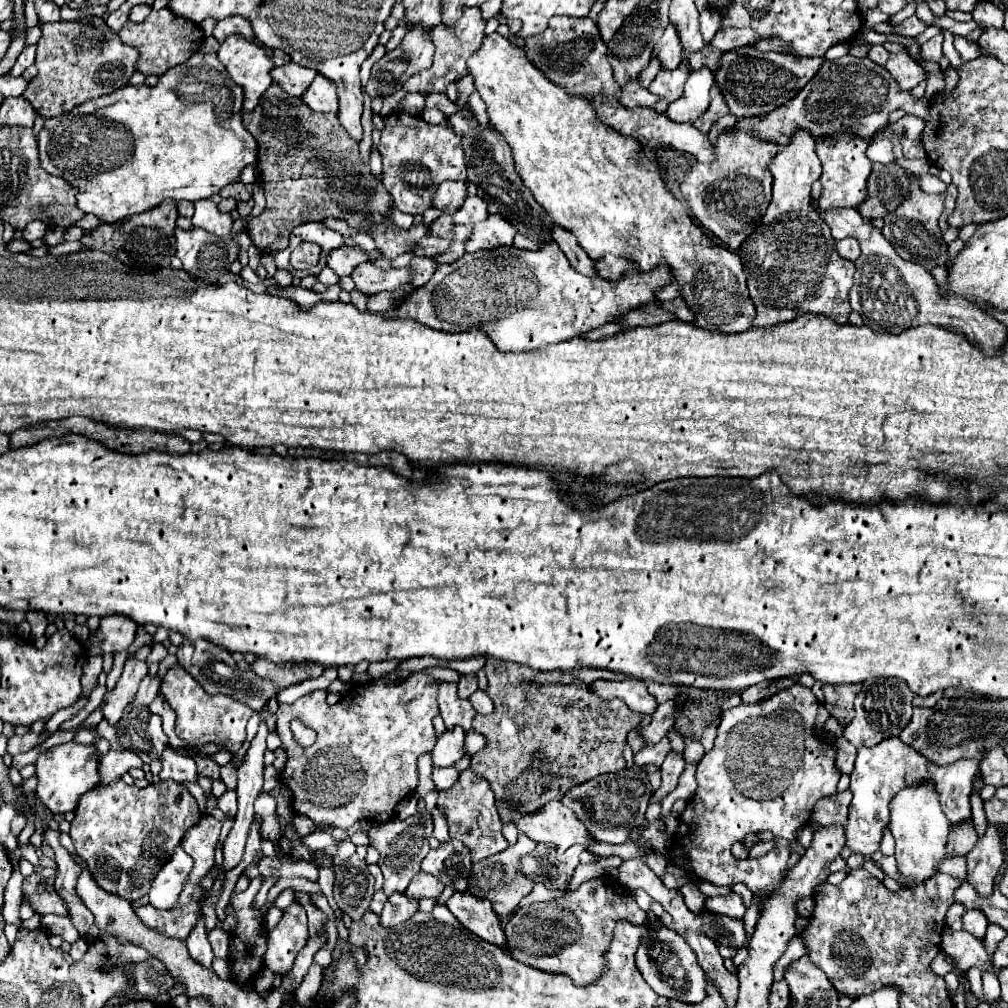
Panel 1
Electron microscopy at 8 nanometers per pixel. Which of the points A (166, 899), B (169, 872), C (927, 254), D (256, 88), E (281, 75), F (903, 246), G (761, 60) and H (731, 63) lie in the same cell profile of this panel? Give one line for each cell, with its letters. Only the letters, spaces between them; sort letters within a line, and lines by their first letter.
A B
C F
D
E
G H

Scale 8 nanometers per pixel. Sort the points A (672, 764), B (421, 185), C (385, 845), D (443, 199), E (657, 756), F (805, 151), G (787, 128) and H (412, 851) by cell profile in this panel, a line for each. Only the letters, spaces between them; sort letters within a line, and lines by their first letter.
A
B
C H
D
E
F
G

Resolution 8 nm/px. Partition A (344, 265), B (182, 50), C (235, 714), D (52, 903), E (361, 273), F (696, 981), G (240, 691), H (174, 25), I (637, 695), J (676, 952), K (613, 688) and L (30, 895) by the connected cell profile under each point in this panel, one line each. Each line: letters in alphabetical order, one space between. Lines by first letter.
A
B H
C
D L
E
F J
G
I K

